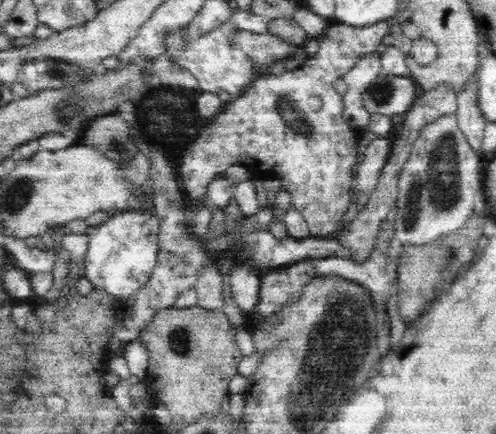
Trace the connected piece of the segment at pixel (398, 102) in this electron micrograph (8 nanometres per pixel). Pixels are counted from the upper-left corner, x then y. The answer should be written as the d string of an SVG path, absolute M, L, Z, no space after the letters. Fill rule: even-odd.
M382 73L366 90L364 101L369 112L396 115L409 112L416 104L419 84L410 75Z

